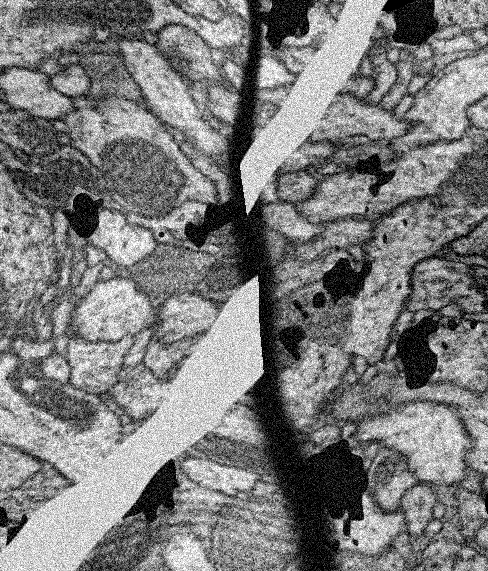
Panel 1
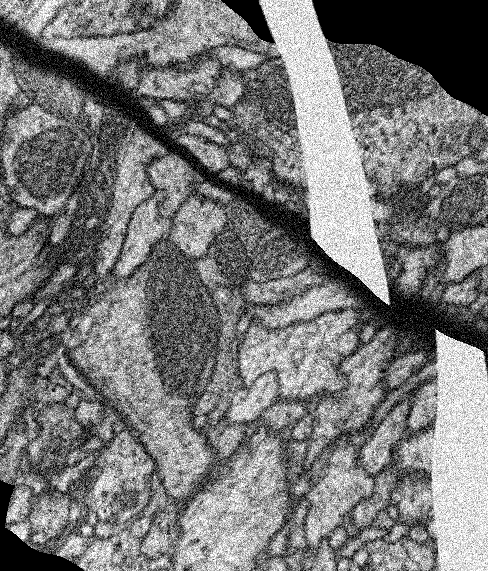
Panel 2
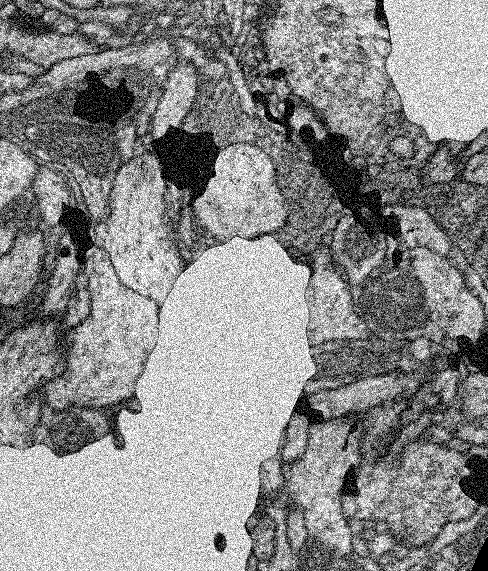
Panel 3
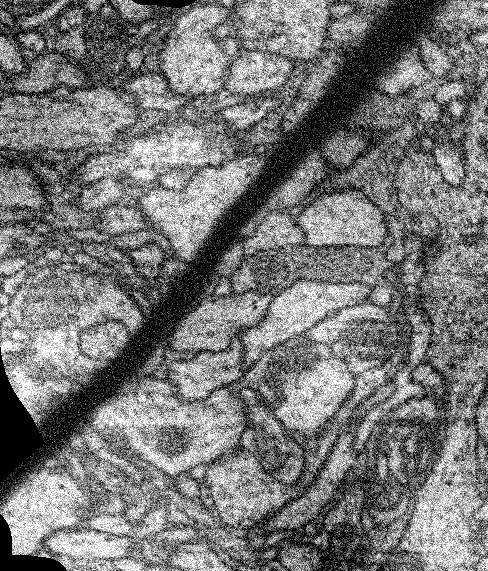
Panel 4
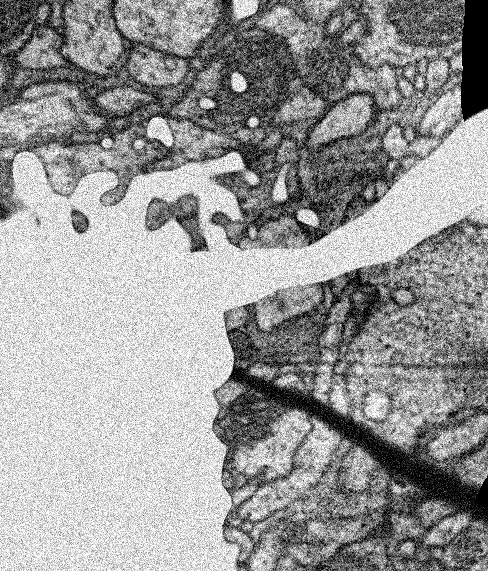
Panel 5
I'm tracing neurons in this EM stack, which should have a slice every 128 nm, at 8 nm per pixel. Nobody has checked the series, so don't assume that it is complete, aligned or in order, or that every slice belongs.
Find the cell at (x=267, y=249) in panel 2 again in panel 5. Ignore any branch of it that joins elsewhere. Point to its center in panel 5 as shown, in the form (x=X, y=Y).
(x=235, y=316)

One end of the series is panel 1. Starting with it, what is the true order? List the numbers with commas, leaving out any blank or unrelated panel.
1, 2, 4, 5, 3

